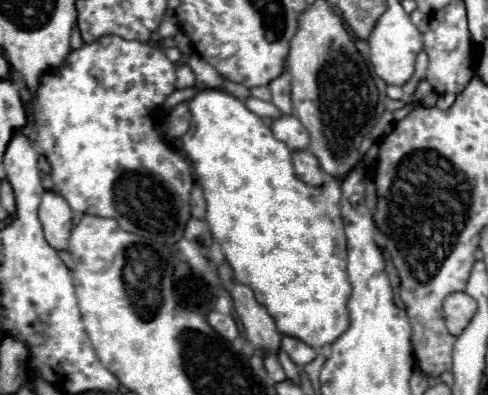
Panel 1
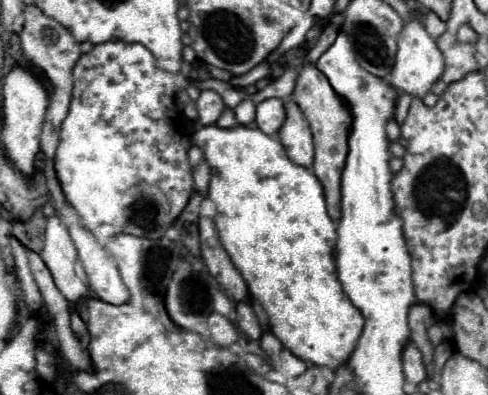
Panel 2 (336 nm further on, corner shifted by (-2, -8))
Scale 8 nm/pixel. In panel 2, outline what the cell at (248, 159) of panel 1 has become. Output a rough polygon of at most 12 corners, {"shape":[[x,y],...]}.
{"shape":[[240,124],[192,140],[272,334],[338,368],[364,318],[320,180]]}

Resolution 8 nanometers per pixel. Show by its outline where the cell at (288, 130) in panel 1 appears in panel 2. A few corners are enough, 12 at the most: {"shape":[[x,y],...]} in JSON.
{"shape":[[284,100],[256,106],[256,124],[276,136],[286,120]]}

